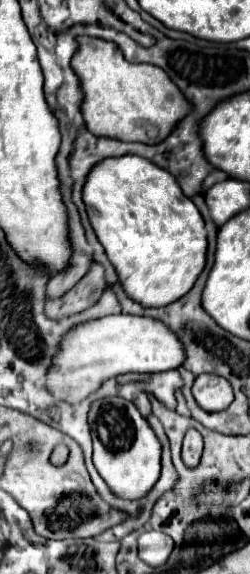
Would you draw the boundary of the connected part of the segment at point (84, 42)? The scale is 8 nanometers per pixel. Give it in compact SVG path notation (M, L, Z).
M80 35L76 41L80 47L72 57L72 69L80 79L84 95L80 111L86 127L96 135L152 145L166 139L174 125L190 113L190 105L184 101L184 95L160 67L126 61L120 47L112 41L90 35Z

